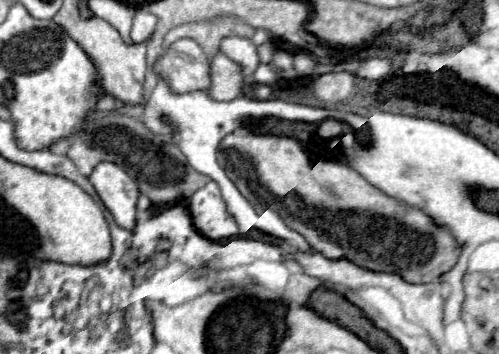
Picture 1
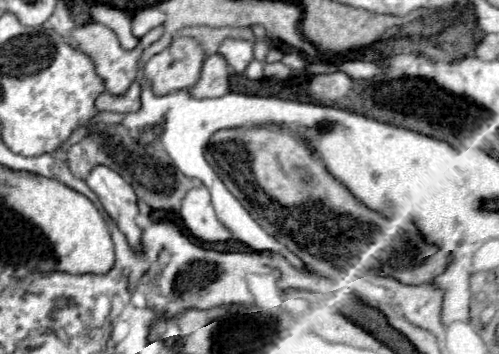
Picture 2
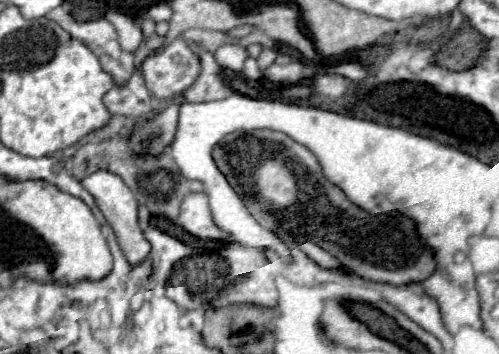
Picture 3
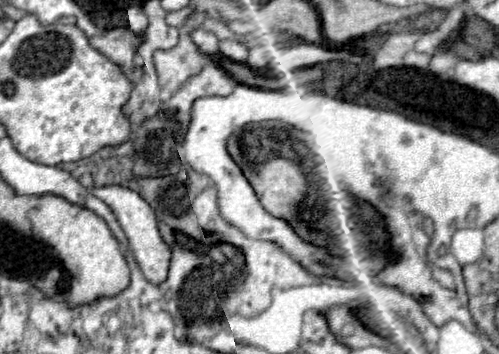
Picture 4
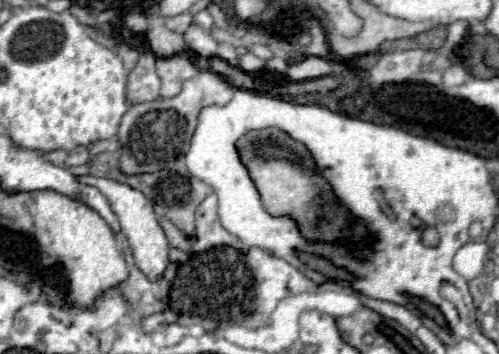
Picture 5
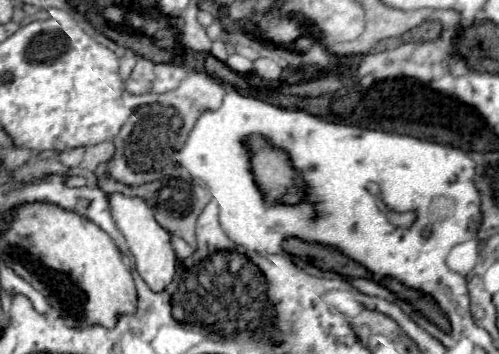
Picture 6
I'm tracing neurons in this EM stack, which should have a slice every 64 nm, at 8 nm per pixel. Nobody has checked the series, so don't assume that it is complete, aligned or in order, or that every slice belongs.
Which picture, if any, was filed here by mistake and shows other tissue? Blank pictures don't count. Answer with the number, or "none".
none

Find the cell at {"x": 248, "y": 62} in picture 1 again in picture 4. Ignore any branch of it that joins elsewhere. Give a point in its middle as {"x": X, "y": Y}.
{"x": 232, "y": 49}

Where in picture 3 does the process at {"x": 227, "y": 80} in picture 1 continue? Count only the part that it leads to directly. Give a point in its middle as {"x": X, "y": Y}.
{"x": 210, "y": 86}

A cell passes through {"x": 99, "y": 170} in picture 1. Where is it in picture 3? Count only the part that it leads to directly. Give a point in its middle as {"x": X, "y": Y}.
{"x": 118, "y": 203}

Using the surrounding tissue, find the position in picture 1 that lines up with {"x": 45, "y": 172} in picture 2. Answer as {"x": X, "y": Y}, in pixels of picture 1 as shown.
{"x": 46, "y": 172}

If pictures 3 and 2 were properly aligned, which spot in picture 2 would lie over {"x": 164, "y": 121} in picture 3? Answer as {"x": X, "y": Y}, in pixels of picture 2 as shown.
{"x": 158, "y": 121}

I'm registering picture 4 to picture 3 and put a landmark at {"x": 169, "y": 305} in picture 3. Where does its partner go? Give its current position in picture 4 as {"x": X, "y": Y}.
{"x": 164, "y": 321}

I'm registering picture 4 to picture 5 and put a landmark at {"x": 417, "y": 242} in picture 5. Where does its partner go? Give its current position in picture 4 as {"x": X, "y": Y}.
{"x": 412, "y": 230}

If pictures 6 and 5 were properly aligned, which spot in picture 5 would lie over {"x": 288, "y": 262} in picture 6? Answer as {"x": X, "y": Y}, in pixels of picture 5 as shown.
{"x": 291, "y": 266}

